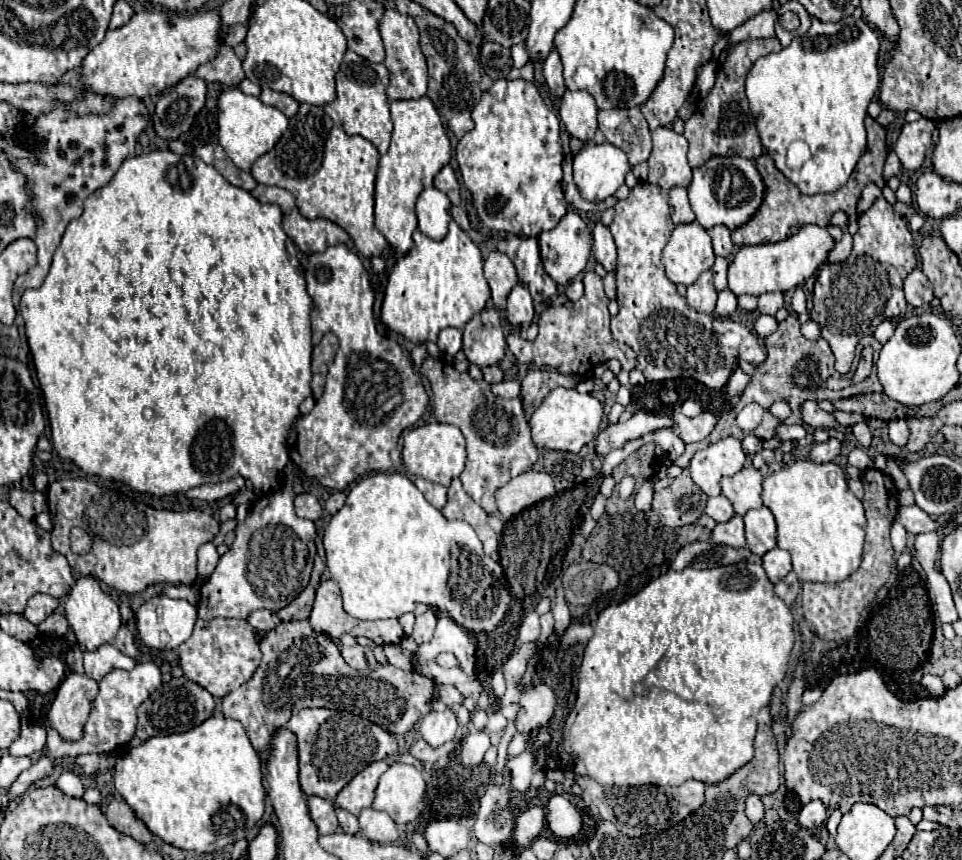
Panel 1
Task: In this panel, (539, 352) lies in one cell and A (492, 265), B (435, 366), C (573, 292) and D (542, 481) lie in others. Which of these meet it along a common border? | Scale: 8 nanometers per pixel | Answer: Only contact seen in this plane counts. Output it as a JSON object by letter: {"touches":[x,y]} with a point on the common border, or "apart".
{"A":"apart","B":"apart","C":{"touches":[583,291]},"D":"apart"}

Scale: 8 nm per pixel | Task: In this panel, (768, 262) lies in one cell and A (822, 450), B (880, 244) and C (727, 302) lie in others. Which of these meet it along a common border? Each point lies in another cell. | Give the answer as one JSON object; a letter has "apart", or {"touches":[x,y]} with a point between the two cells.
{"A":"apart","B":{"touches":[820,265]},"C":{"touches":[731,292]}}

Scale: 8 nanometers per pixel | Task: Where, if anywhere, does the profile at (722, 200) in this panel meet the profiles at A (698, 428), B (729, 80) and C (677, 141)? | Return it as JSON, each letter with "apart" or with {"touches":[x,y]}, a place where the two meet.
{"A":"apart","B":{"touches":[725,155]},"C":{"touches":[691,180]}}

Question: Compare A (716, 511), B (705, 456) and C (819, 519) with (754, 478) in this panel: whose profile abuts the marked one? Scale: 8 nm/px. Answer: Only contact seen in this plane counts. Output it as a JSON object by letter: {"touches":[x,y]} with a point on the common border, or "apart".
{"A":{"touches":[729,501]},"B":{"touches":[728,475]},"C":{"touches":[762,489]}}

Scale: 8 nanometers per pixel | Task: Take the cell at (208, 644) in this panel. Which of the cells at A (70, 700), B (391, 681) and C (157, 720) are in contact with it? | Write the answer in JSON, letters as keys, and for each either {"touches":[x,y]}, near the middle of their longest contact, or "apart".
{"A":"apart","B":{"touches":[252,673]},"C":{"touches":[199,685]}}

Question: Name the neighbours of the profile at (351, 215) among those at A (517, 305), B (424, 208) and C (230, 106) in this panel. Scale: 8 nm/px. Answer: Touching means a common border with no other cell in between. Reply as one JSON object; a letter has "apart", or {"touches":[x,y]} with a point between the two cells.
{"A":"apart","B":"apart","C":{"touches":[272,147]}}

